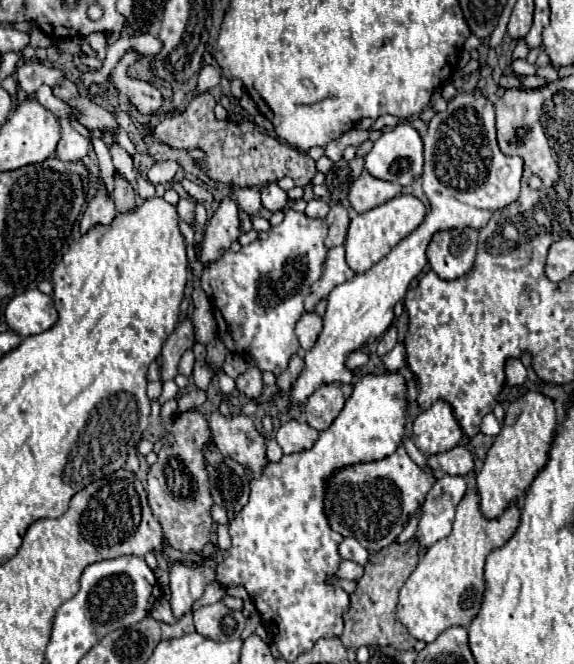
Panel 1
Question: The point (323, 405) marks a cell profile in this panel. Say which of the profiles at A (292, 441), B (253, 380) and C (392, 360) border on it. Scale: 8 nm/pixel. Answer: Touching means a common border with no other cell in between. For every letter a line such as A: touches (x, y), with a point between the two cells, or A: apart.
A: touches (309, 425)
B: apart
C: apart

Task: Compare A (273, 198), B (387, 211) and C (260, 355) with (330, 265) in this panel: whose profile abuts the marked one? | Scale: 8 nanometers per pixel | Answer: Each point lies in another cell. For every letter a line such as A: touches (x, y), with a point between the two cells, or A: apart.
A: apart
B: touches (346, 262)
C: touches (315, 281)

